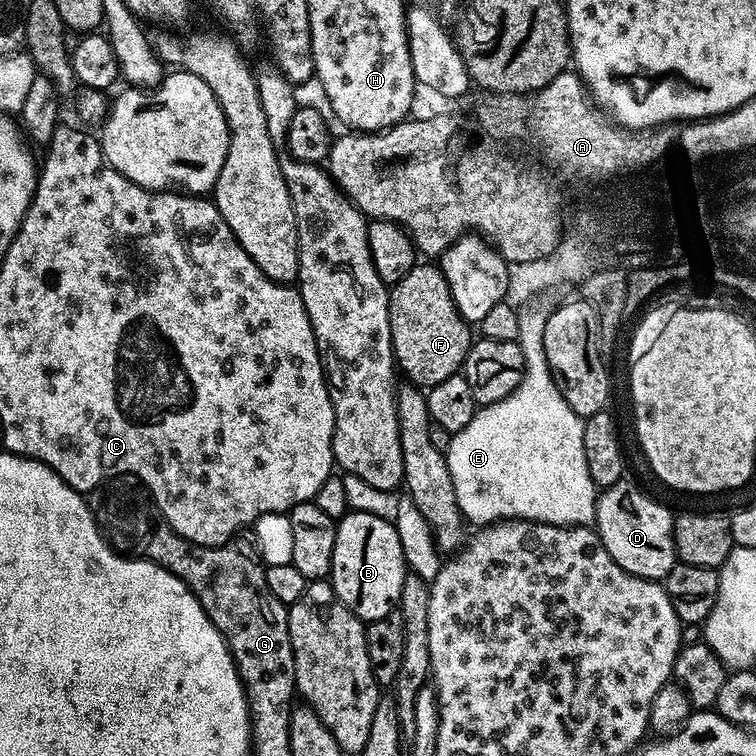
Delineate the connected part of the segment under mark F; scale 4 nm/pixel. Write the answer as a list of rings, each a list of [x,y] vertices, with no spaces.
[[[417,263],[398,283],[391,285],[388,293],[395,367],[402,376],[404,371],[409,385],[421,390],[438,386],[438,382],[446,382],[446,378],[457,375],[474,343],[473,329],[467,320],[462,319],[452,301],[443,272],[439,267],[432,265],[431,268],[428,264],[431,263]]]

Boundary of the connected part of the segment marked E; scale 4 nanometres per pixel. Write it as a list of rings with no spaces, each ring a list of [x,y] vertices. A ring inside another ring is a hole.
[[[520,316],[520,334],[518,343],[524,355],[524,377],[522,382],[506,398],[502,398],[493,404],[483,405],[470,418],[470,422],[453,435],[451,444],[445,451],[447,465],[450,466],[451,481],[454,482],[455,496],[458,498],[461,517],[469,525],[487,526],[496,523],[497,520],[535,520],[538,524],[557,524],[563,528],[582,528],[591,525],[596,518],[596,497],[598,489],[596,483],[590,478],[586,470],[586,454],[582,450],[582,434],[584,433],[584,420],[566,402],[566,398],[560,393],[560,387],[556,385],[556,379],[552,377],[550,366],[546,362],[546,354],[543,352],[543,326],[544,316]]]

